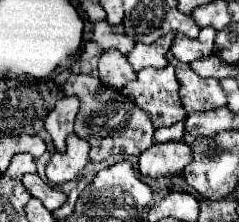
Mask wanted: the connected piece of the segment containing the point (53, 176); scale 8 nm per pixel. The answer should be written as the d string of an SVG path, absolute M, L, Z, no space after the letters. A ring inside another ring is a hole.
M76 134L68 136L68 148L64 154L54 152L50 158L50 164L46 166L46 176L52 184L62 184L76 180L80 170L88 164L88 152L90 146L86 140L78 138Z

